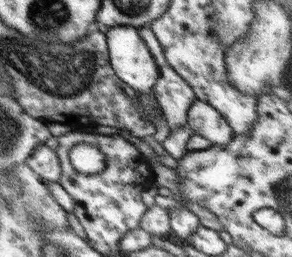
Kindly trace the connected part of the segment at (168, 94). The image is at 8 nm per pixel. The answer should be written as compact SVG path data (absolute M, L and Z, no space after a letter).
M150 24L138 27L138 35L148 47L158 65L159 76L153 87L152 94L156 97L159 108L163 111L170 131L187 124L187 114L190 106L196 101L192 86L188 85L178 72L168 65L156 35L153 34Z

